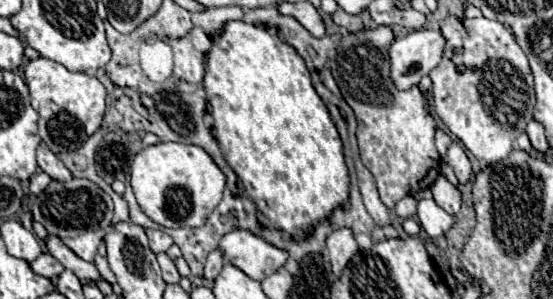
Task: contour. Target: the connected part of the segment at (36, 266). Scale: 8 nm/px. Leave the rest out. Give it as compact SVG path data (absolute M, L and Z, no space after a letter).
M42 253L40 257L36 257L36 259L30 263L30 267L32 267L34 273L38 273L38 275L42 275L42 277L48 277L48 279L58 277L58 275L64 271L62 263L56 261L50 253Z

